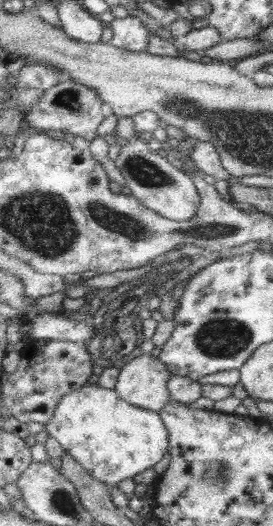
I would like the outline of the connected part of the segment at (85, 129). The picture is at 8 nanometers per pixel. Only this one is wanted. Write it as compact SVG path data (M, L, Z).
M65 78L59 84L45 90L37 105L27 113L25 128L30 132L57 131L58 133L69 132L74 136L93 141L97 137L97 129L103 123L107 108L99 97L99 93L93 87L87 87L83 83L75 83Z

